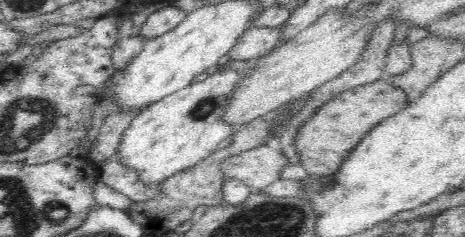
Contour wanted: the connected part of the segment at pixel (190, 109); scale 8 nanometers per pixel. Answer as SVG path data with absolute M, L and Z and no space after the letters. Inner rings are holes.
M233 69L219 71L151 103L122 132L114 158L127 168L134 168L143 184L160 184L175 173L195 166L237 131L237 125L223 122L221 116L226 112L233 89L245 77L246 74Z

